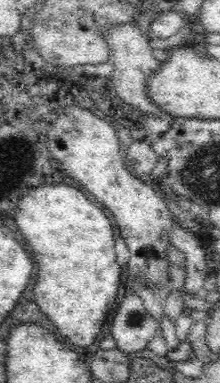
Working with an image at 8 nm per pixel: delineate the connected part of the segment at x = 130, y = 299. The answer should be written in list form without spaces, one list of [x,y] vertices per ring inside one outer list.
[[[130,290],[119,303],[110,333],[116,347],[129,354],[148,347],[159,324],[146,310],[141,298]]]

